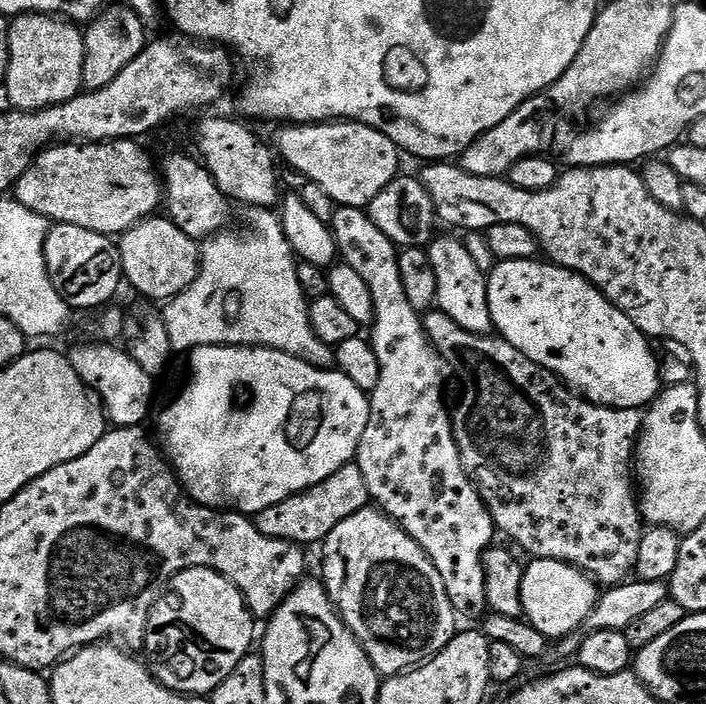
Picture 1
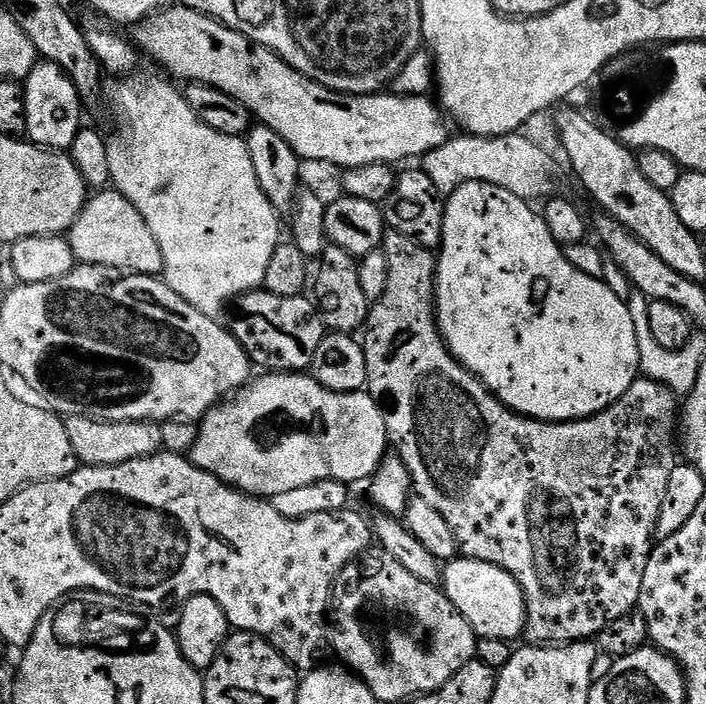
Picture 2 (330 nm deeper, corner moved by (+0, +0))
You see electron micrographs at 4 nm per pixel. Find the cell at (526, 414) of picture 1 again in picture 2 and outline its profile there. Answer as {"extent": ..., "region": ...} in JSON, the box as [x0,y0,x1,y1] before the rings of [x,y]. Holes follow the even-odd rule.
{"extent":[362,231,678,646],"region":[[[389,231],[382,245],[386,254],[390,279],[386,281],[386,294],[378,298],[369,307],[368,322],[362,332],[362,343],[366,354],[366,391],[375,398],[377,404],[386,412],[386,430],[395,455],[399,456],[406,470],[412,475],[415,495],[430,502],[446,522],[450,522],[456,543],[463,555],[469,560],[490,562],[504,568],[520,583],[524,595],[524,604],[528,607],[526,621],[526,640],[532,646],[567,646],[577,642],[588,642],[599,637],[614,622],[623,616],[631,616],[637,611],[646,578],[648,563],[652,561],[654,545],[658,540],[658,529],[662,510],[668,501],[670,474],[674,474],[678,463],[678,397],[664,384],[647,378],[637,378],[606,410],[593,416],[584,416],[581,420],[535,420],[533,416],[521,416],[503,404],[468,369],[463,368],[448,349],[440,326],[436,323],[436,297],[434,295],[434,277],[436,274],[437,253],[424,248],[419,241],[406,234]]]}

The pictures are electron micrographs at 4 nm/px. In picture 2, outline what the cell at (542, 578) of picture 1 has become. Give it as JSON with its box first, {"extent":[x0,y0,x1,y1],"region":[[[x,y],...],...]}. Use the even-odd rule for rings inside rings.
{"extent":[442,560,528,642],"region":[[[449,560],[444,570],[442,591],[477,637],[516,642],[519,636],[521,639],[525,635],[528,607],[524,604],[520,583],[504,568],[481,560]]]}

